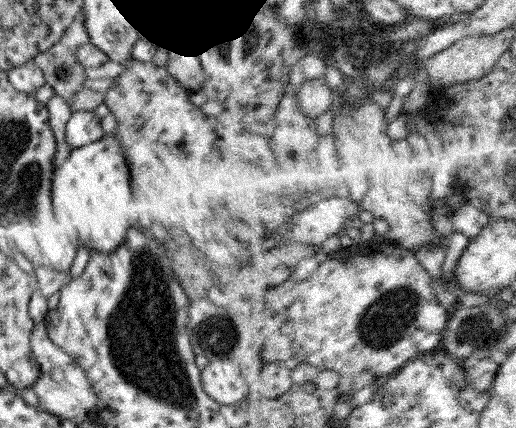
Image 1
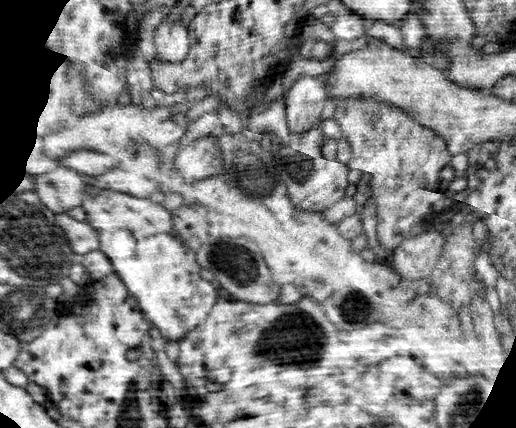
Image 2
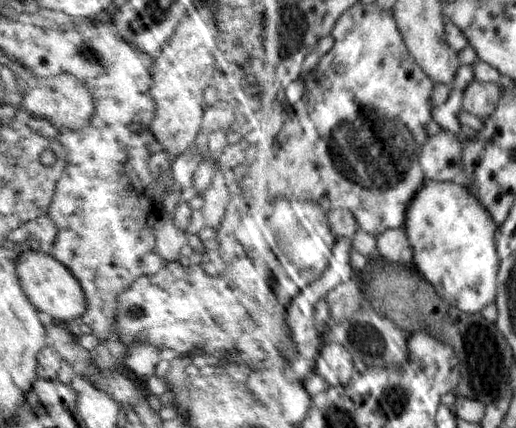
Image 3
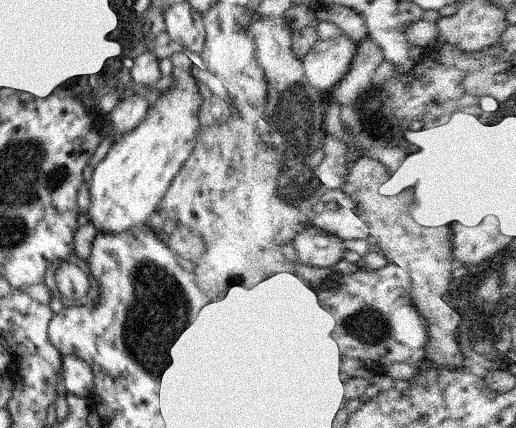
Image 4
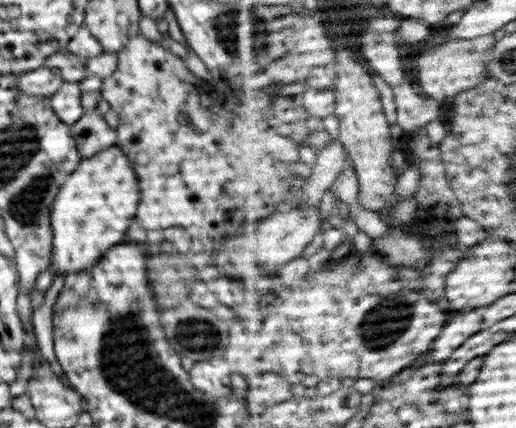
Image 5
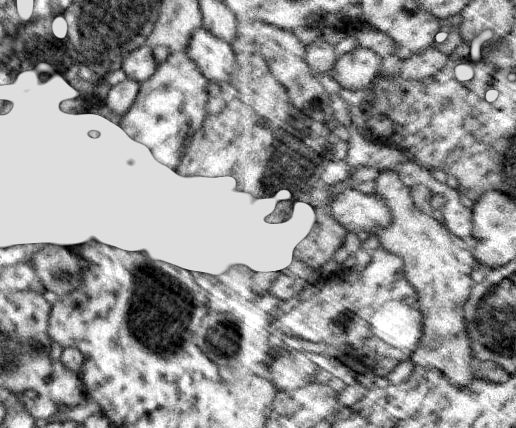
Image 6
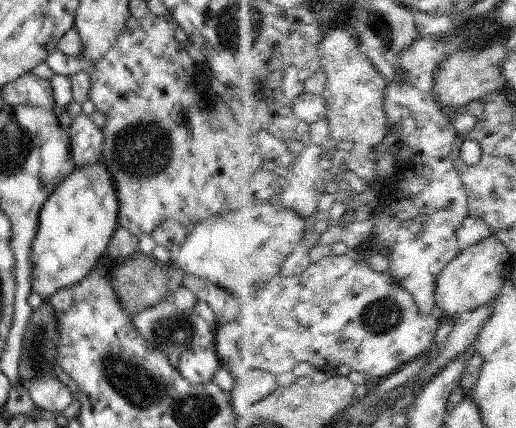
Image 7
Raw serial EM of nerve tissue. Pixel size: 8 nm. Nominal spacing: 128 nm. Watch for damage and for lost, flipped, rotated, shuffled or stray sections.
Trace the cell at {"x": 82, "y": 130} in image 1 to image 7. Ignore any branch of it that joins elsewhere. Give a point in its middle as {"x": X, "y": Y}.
{"x": 86, "y": 137}

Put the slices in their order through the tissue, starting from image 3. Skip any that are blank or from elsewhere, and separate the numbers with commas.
3, 7, 5, 1, 4, 6, 2

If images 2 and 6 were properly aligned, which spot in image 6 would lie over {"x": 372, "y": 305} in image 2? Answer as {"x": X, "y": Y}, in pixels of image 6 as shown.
{"x": 235, "y": 353}

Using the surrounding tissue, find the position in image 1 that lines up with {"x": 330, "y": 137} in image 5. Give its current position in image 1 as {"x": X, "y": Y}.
{"x": 320, "y": 145}

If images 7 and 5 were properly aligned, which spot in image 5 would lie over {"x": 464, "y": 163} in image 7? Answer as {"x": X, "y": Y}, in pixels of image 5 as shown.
{"x": 454, "y": 165}

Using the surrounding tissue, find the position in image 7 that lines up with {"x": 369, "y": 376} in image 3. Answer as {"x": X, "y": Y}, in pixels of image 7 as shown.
{"x": 157, "y": 365}

